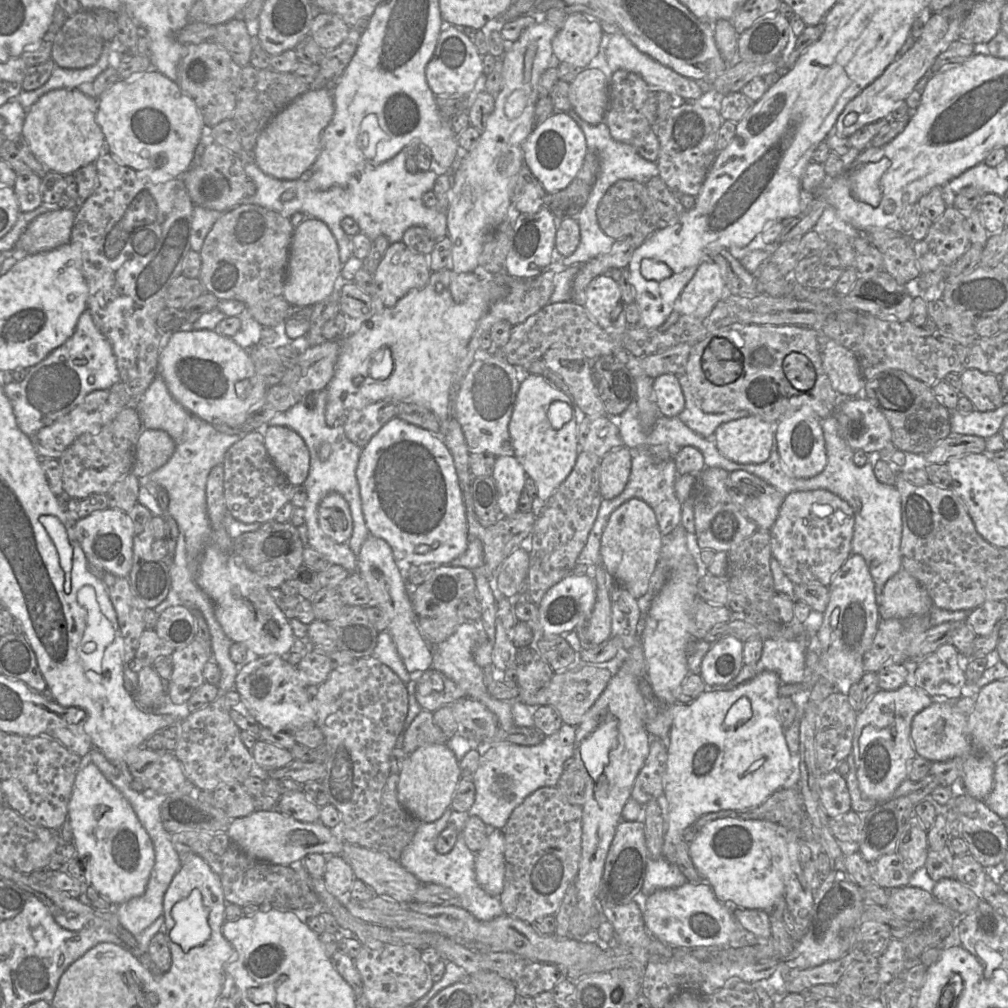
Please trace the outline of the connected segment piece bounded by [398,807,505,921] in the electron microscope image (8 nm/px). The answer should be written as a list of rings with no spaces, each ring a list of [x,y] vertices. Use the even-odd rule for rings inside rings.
[[[449,807],[444,814],[431,823],[419,822],[411,842],[401,853],[398,860],[400,865],[414,875],[421,884],[437,884],[451,888],[458,894],[461,907],[481,921],[489,921],[504,913],[499,897],[487,894],[477,883],[475,876],[475,854],[467,847],[463,833],[460,831],[456,843],[447,854],[439,854],[435,850],[436,841],[440,833],[448,826],[452,813]]]

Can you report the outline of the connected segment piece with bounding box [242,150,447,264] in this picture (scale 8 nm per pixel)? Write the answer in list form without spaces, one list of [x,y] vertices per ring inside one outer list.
[[[404,150],[394,157],[376,165],[366,165],[358,171],[358,177],[351,176],[351,182],[345,181],[345,186],[334,186],[326,190],[312,190],[305,179],[279,180],[265,174],[254,161],[244,164],[248,180],[256,185],[253,197],[245,197],[242,204],[255,204],[279,213],[288,218],[296,227],[307,217],[324,222],[333,234],[339,248],[342,264],[350,259],[352,254],[351,236],[347,235],[341,221],[345,217],[353,218],[360,232],[371,241],[380,235],[387,237],[390,243],[402,241],[404,232],[411,226],[423,226],[430,230],[437,239],[447,236],[446,211],[427,208],[423,203],[423,194],[432,191],[437,174],[432,171],[409,173],[405,168],[407,154]]]

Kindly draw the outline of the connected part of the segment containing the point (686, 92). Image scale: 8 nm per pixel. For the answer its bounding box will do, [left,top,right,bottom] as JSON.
[600,33,703,101]

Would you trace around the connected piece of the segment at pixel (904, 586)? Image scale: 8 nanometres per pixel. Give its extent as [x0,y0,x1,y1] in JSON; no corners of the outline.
[879,569,933,619]

